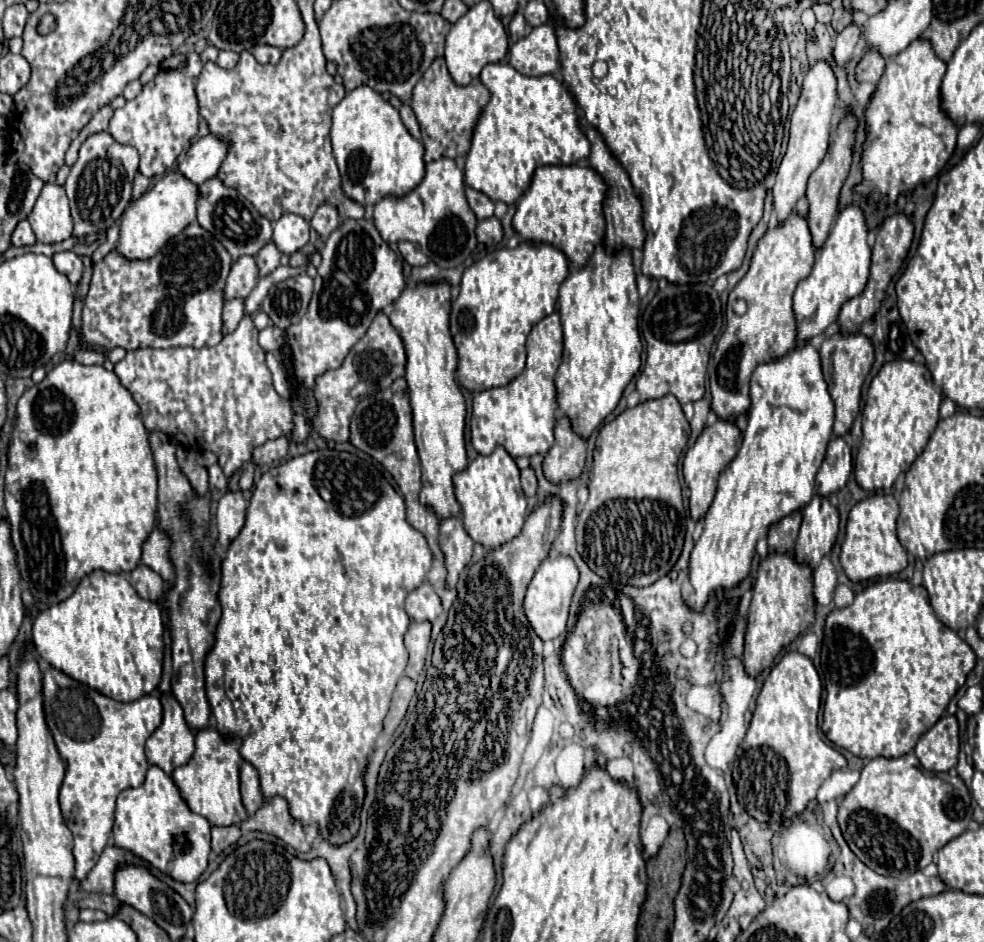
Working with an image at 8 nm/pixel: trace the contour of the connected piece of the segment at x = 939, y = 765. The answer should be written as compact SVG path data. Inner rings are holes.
M942 716L924 736L920 736L914 752L926 770L948 772L958 762L958 746L956 716Z

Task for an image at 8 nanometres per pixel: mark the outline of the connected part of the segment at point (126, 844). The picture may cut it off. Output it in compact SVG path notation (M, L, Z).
M150 766L142 786L126 788L118 794L114 844L134 852L158 870L172 874L174 880L194 882L208 866L210 822L188 808L170 774L158 766Z

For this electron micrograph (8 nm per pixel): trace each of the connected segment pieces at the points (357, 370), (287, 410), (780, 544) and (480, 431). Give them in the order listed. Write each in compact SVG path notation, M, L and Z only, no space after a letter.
M378 312L368 332L364 334L364 338L356 346L350 348L348 356L344 358L344 364L316 378L314 396L316 396L318 412L316 412L316 420L312 420L314 430L326 440L348 442L350 440L350 418L354 414L354 408L358 406L358 398L362 394L388 388L396 378L404 376L404 366L406 366L404 342L398 330L392 326L390 318L384 312Z
M244 316L238 328L224 336L218 346L212 348L142 348L132 350L114 366L116 376L122 386L132 394L140 406L144 426L148 432L161 431L171 441L183 446L198 446L202 450L216 452L218 464L226 476L232 476L240 470L252 456L256 446L262 446L268 440L274 440L284 434L292 434L294 442L304 442L312 432L310 420L304 416L304 398L300 392L292 392L290 402L280 398L272 386L272 376L264 360L264 350L258 344L258 330L250 316Z
M794 512L784 520L780 520L778 524L774 524L768 532L768 552L780 552L780 554L792 552L800 522L802 522L802 514Z
M558 312L540 320L526 342L528 360L520 376L510 384L474 394L474 410L470 418L472 446L478 454L490 454L496 446L504 446L512 458L546 454L554 444L556 422L556 386L554 374L562 358L562 326Z

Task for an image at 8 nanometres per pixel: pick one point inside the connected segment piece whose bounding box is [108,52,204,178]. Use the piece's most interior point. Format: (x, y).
(163, 118)

